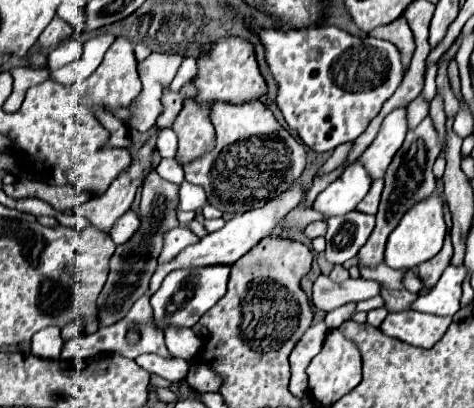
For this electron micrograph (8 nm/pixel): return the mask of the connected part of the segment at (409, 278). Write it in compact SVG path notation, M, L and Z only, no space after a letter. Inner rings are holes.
M407 270L407 274L405 274L405 282L403 282L403 284L405 284L405 288L407 288L409 292L415 292L415 294L419 294L421 288L423 288L419 276L417 276L413 270Z

